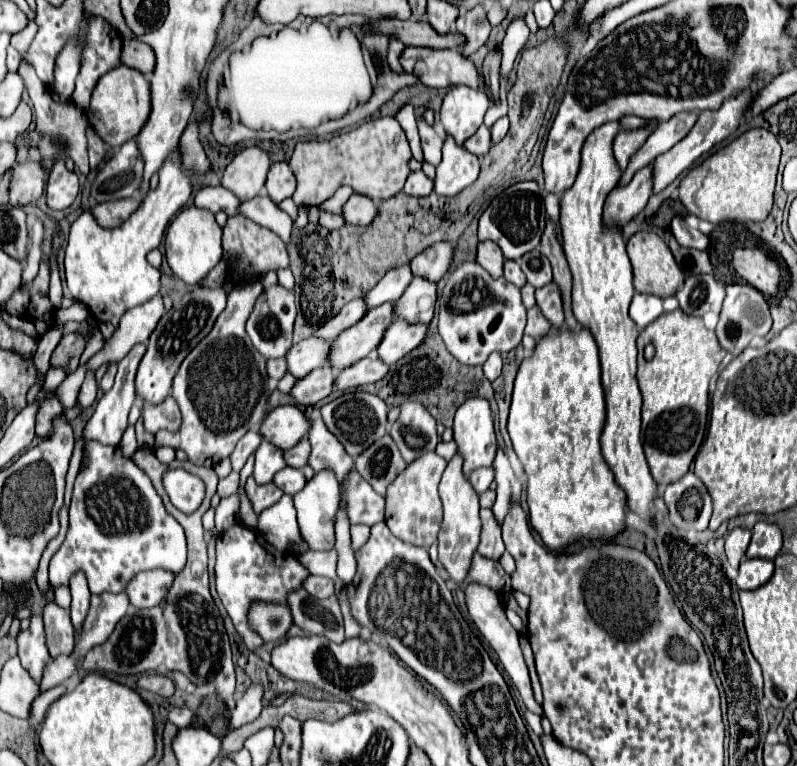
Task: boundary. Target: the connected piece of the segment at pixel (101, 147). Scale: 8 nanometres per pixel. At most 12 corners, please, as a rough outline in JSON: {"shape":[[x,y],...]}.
{"shape":[[87,128],[91,168],[105,156],[105,144]]}

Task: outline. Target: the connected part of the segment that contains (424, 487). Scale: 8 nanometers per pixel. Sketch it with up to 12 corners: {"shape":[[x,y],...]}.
{"shape":[[419,456],[387,490],[389,530],[429,546],[441,528],[447,462]]}

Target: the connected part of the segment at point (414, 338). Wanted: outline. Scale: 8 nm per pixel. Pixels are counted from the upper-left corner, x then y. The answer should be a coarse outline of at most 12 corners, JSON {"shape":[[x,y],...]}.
{"shape":[[393,322],[383,332],[375,356],[395,364],[419,346],[427,324]]}

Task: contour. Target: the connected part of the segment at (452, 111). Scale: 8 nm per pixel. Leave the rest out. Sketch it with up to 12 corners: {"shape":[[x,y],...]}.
{"shape":[[453,86],[441,124],[461,146],[483,124],[483,88]]}

